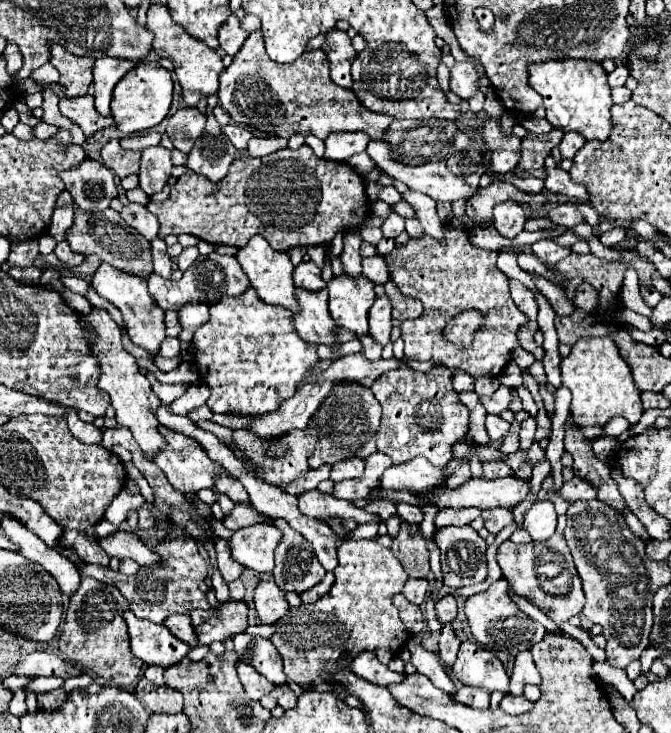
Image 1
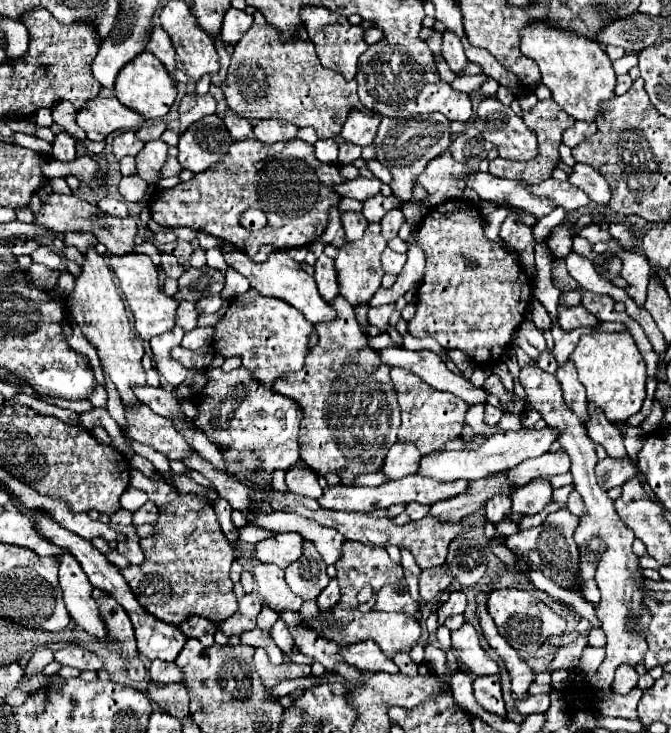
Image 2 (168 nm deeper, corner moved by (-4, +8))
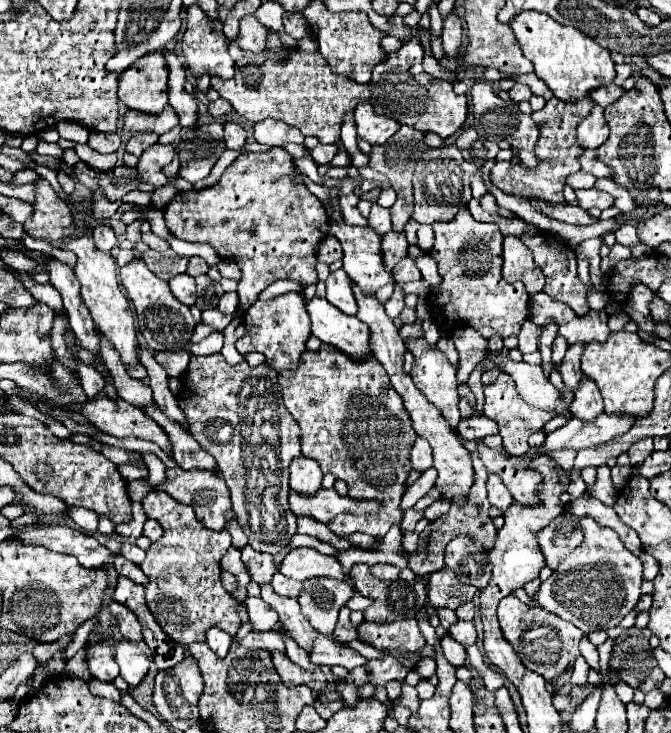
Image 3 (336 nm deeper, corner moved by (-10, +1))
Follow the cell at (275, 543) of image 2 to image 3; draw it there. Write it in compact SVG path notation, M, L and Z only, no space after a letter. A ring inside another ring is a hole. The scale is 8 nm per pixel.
M309 547L293 549L285 557L279 571L285 577L295 579L295 581L307 581L313 577L327 577L327 579L347 581L347 583L351 583L351 587L355 587L355 579L351 577L351 573L343 571L343 567L339 565L339 561L335 557L321 555L319 551L309 549Z

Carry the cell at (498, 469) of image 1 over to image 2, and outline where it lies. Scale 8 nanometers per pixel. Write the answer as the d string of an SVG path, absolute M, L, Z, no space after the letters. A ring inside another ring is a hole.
M547 426L543 430L525 430L525 428L521 428L517 432L499 430L493 436L485 438L485 442L477 450L461 450L461 452L435 450L435 452L429 452L429 454L421 456L417 474L429 476L429 478L441 480L441 482L453 482L453 480L459 480L459 478L465 478L465 480L487 478L493 472L513 468L527 458L535 458L535 456L541 456L541 454L549 452L549 446L557 440L557 436L559 436L559 432L553 430L553 428L547 428Z

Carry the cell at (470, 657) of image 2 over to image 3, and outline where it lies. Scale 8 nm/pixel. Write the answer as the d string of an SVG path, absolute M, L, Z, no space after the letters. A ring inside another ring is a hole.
M457 621L455 625L449 627L449 635L459 641L463 647L469 647L469 645L475 645L477 641L477 633L475 633L475 627L473 623L467 623L467 621Z

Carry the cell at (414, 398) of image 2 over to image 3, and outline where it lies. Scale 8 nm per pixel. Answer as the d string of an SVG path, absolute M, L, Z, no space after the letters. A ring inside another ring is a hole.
M423 337L421 339L407 339L405 341L407 351L413 353L415 357L415 367L411 371L411 379L415 383L415 387L433 403L439 407L443 417L449 422L452 429L456 429L459 421L461 421L460 411L457 411L457 403L459 403L459 393L457 393L457 381L455 381L455 373L457 369L447 361L445 353L431 347Z

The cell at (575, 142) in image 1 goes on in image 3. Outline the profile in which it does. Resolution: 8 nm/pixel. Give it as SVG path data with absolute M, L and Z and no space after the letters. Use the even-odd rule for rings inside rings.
M595 105L591 109L591 113L585 119L581 119L581 123L577 127L577 141L581 147L597 149L609 137L609 127L603 117L603 111L605 111L603 107Z

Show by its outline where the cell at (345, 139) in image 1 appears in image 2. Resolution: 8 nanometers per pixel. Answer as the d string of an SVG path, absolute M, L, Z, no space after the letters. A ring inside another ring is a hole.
M353 110L343 124L341 138L347 144L357 144L365 148L373 144L379 122L381 122L381 114L361 114L359 110Z

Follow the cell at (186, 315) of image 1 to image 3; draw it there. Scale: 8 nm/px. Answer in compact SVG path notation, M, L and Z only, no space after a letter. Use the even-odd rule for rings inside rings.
M225 293L225 295L221 297L217 309L223 311L223 313L235 313L235 311L237 311L237 305L239 305L237 293Z

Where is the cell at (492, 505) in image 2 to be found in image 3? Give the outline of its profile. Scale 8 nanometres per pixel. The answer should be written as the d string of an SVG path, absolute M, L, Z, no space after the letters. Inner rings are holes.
M497 475L487 477L487 493L489 493L489 503L493 507L499 507L501 511L505 511L513 501L511 493L507 491L507 487L503 487L503 481Z

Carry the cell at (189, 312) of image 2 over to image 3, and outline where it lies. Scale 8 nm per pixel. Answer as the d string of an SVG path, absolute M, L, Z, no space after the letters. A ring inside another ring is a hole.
M209 309L209 311L203 311L203 317L201 317L201 319L203 319L203 323L209 325L211 329L223 331L223 329L231 323L233 315L225 315L225 313L217 311L217 309Z

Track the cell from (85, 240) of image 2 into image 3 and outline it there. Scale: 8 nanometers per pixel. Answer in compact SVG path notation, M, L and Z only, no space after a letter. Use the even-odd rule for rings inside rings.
M97 225L93 229L93 239L95 239L97 249L101 249L101 251L111 251L115 247L115 243L117 243L115 233L113 233L113 229L109 225Z

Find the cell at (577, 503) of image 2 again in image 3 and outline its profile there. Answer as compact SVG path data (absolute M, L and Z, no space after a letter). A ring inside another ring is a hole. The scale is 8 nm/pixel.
M591 517L581 519L581 529L585 533L583 543L545 579L535 595L541 609L571 621L585 633L607 631L617 627L625 615L637 605L641 593L641 561L635 557L611 527L597 525Z

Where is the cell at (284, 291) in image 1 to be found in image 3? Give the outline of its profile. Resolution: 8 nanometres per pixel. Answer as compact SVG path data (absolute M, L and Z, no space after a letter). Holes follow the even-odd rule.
M319 297L307 301L307 313L311 317L311 331L321 339L321 343L337 347L355 361L371 355L371 329L357 317L341 313L337 307L327 303L327 299Z

